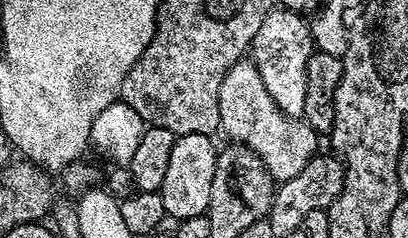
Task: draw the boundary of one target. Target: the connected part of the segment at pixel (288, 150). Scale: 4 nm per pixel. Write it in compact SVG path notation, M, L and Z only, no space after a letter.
M247 56L235 62L229 68L229 72L225 72L225 80L221 80L219 125L222 133L225 132L231 137L232 143L247 147L256 154L268 175L272 179L275 177L276 183L293 180L293 176L297 176L297 172L301 172L301 168L305 168L305 164L309 164L309 160L321 150L320 135L316 134L310 124L297 118L285 116L285 112L281 112L281 108L277 108L273 96L269 96L269 88L265 88L265 80L261 80L261 72L257 72L255 63Z

